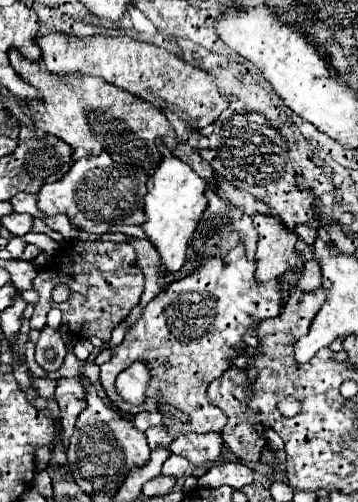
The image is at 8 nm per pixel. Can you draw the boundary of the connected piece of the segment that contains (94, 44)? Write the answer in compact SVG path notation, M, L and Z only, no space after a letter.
M49 33L39 37L37 45L41 49L43 63L51 73L81 73L103 77L105 81L131 91L159 109L171 109L175 115L185 117L193 129L211 125L229 105L227 99L219 95L217 83L207 71L185 63L179 55L151 43L111 35L91 35L79 39L67 33Z

